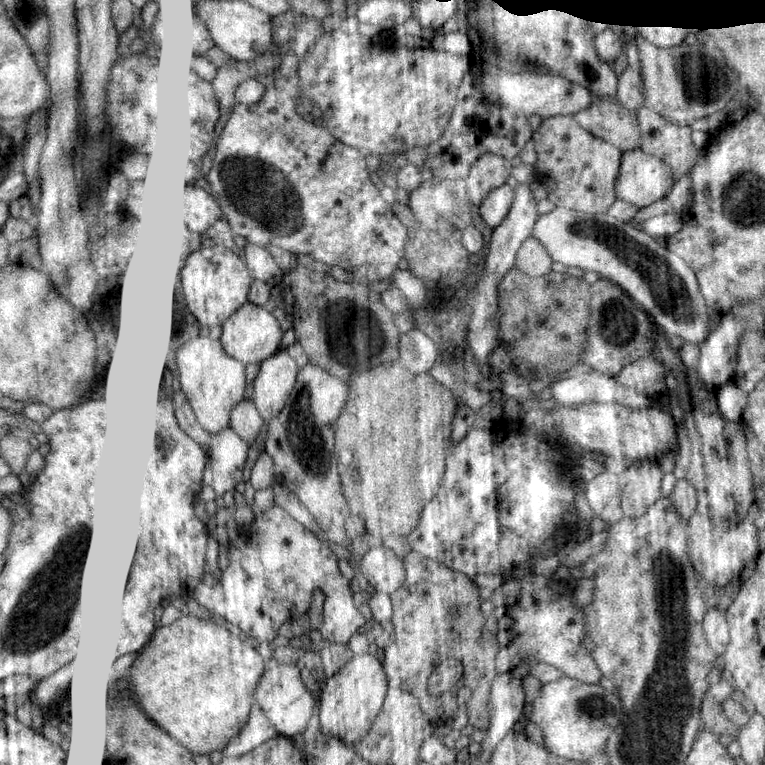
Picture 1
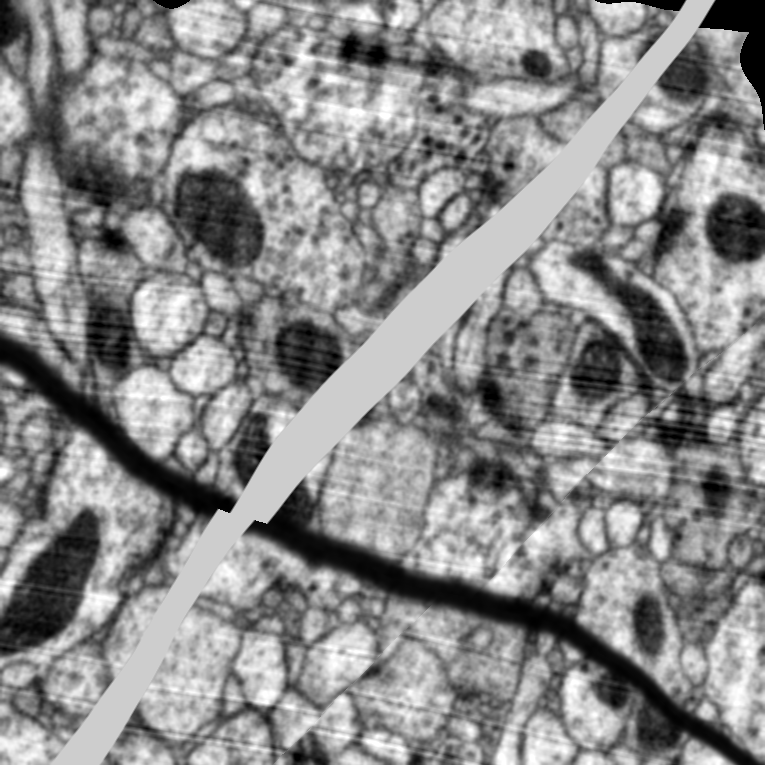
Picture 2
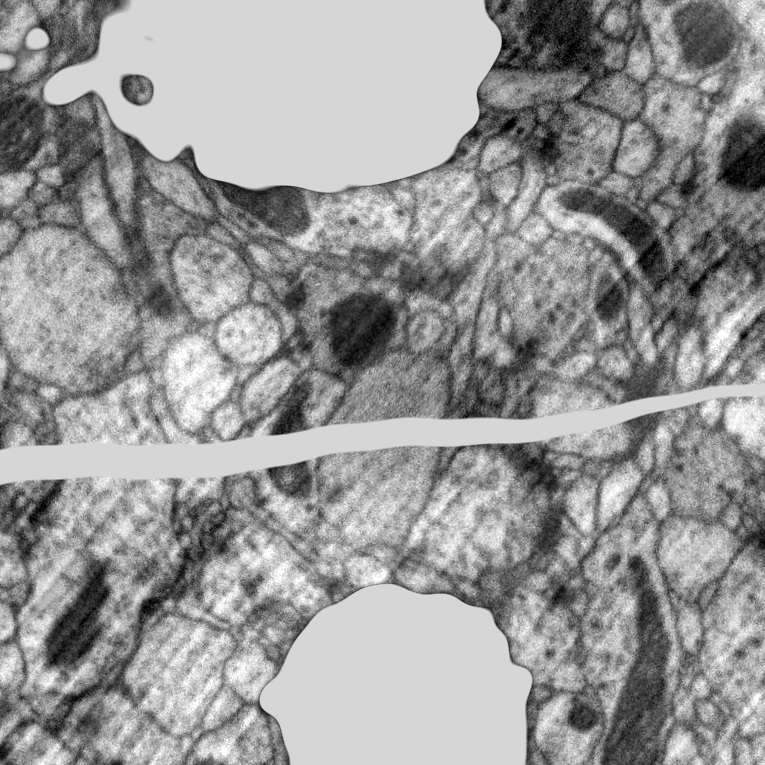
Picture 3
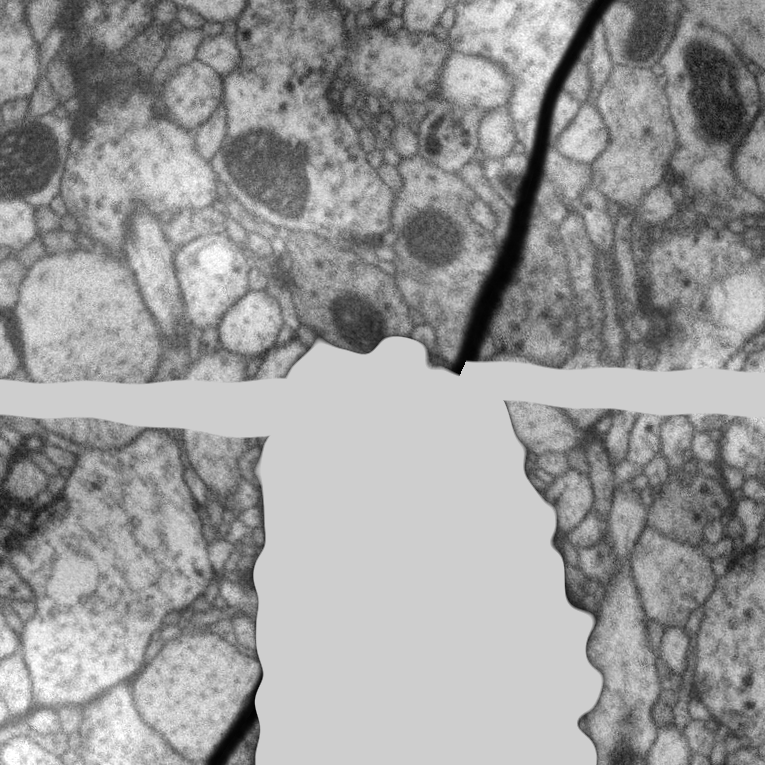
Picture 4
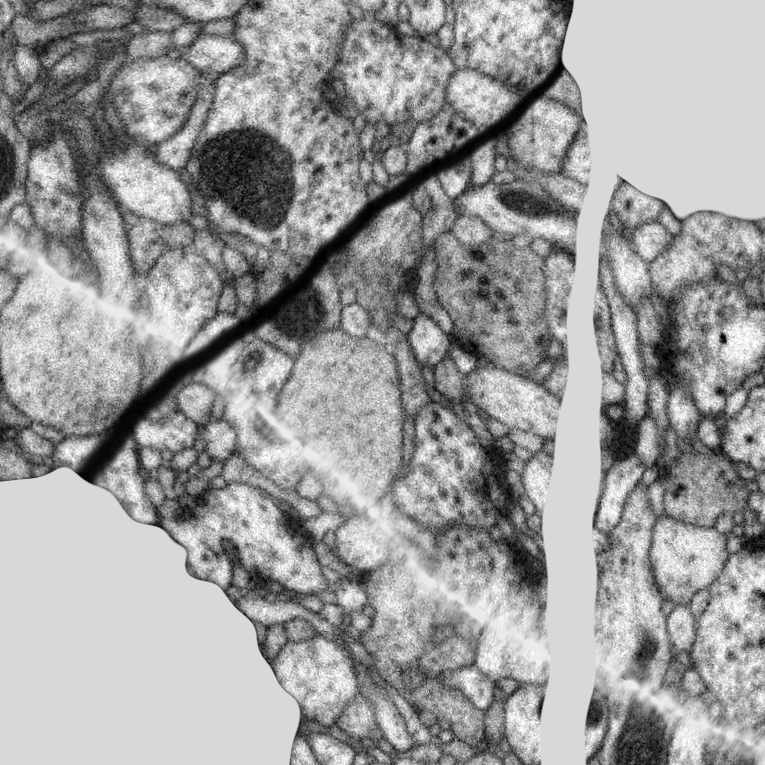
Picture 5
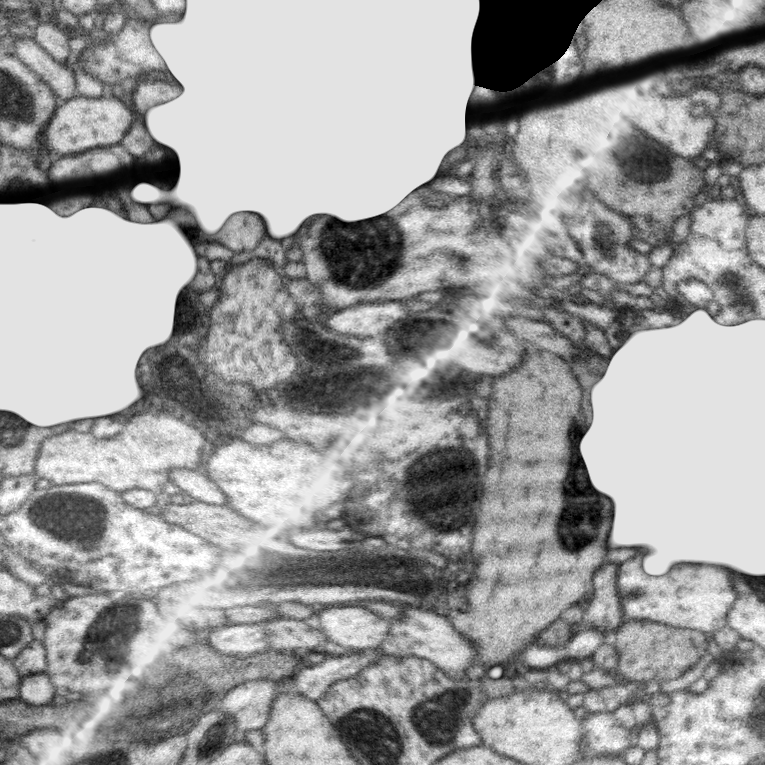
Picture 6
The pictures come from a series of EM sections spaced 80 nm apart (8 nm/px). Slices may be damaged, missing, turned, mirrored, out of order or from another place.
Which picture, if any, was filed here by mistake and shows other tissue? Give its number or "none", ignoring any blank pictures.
6

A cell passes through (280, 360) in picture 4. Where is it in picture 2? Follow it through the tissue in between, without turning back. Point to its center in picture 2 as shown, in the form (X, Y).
(221, 419)

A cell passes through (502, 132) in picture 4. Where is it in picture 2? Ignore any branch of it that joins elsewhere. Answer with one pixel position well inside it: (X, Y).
(439, 189)

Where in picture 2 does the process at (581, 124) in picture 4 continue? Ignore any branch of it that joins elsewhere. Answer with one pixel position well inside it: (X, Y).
(635, 194)

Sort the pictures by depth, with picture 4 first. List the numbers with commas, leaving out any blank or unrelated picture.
4, 5, 3, 1, 2

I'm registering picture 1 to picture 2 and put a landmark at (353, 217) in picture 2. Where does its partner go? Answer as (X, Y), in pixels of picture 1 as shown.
(396, 205)

